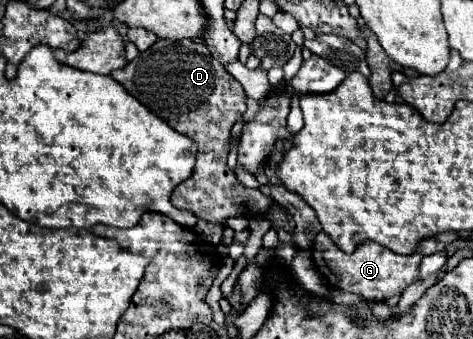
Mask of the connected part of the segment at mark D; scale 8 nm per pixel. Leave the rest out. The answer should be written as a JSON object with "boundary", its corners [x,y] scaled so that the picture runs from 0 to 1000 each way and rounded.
{"boundary":[[[342,112],[233,224],[372,389],[402,401],[414,419],[419,454],[410,507],[364,566],[364,602],[372,614],[410,625],[414,643],[436,655],[465,661],[478,661],[490,637],[541,643],[575,614],[579,596],[571,578],[512,549],[478,484],[486,383],[520,324],[520,277],[507,242],[474,206],[474,189],[465,189],[427,124]]]}

